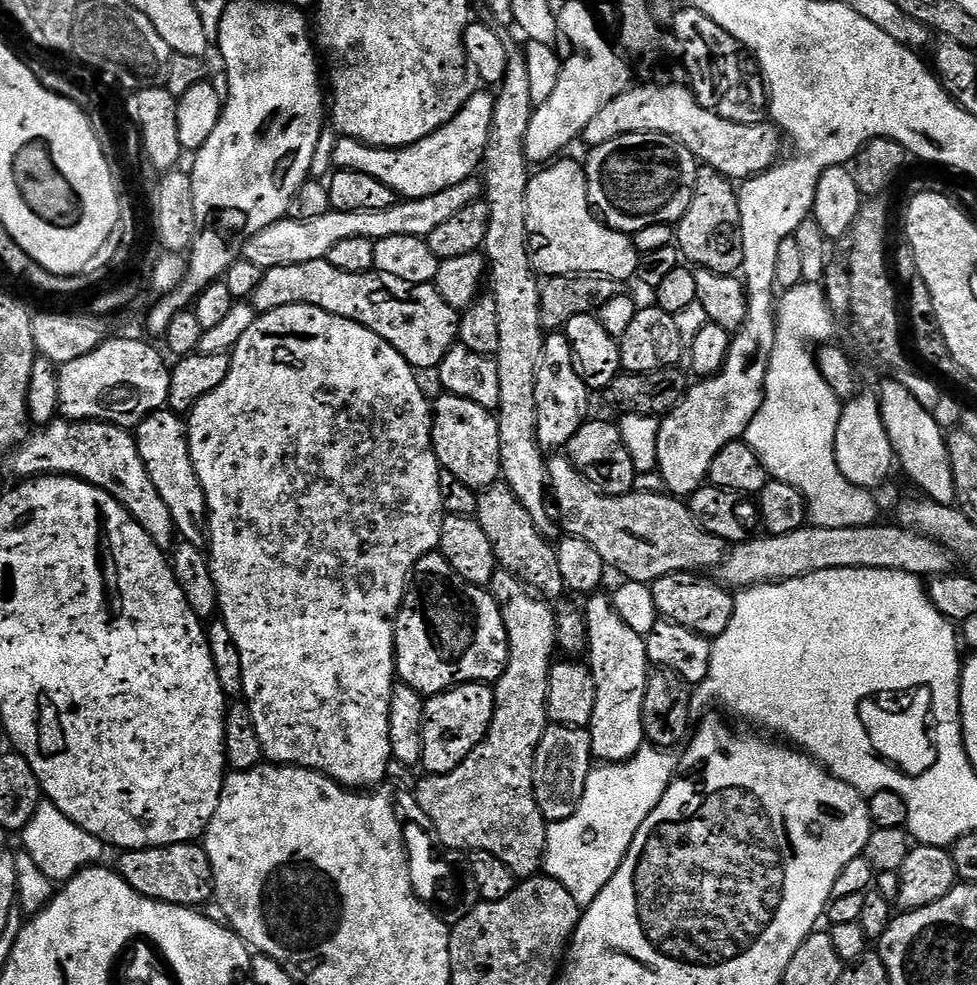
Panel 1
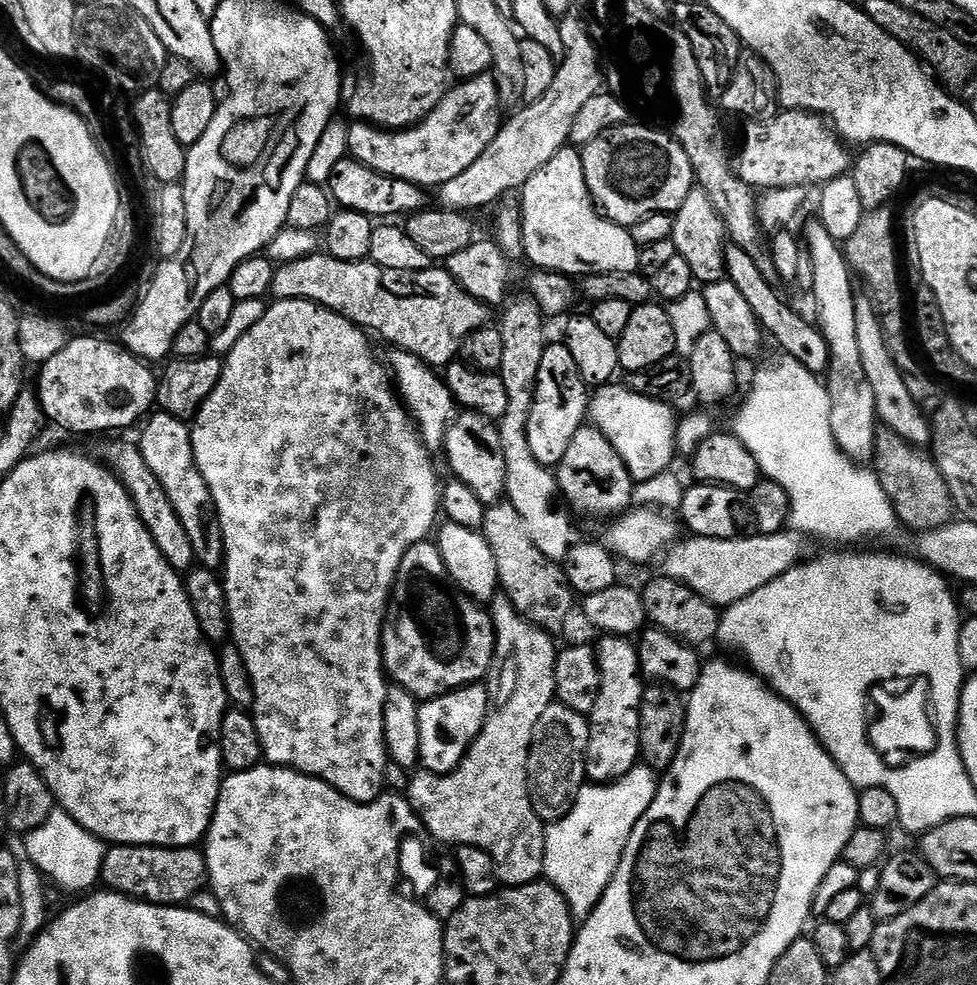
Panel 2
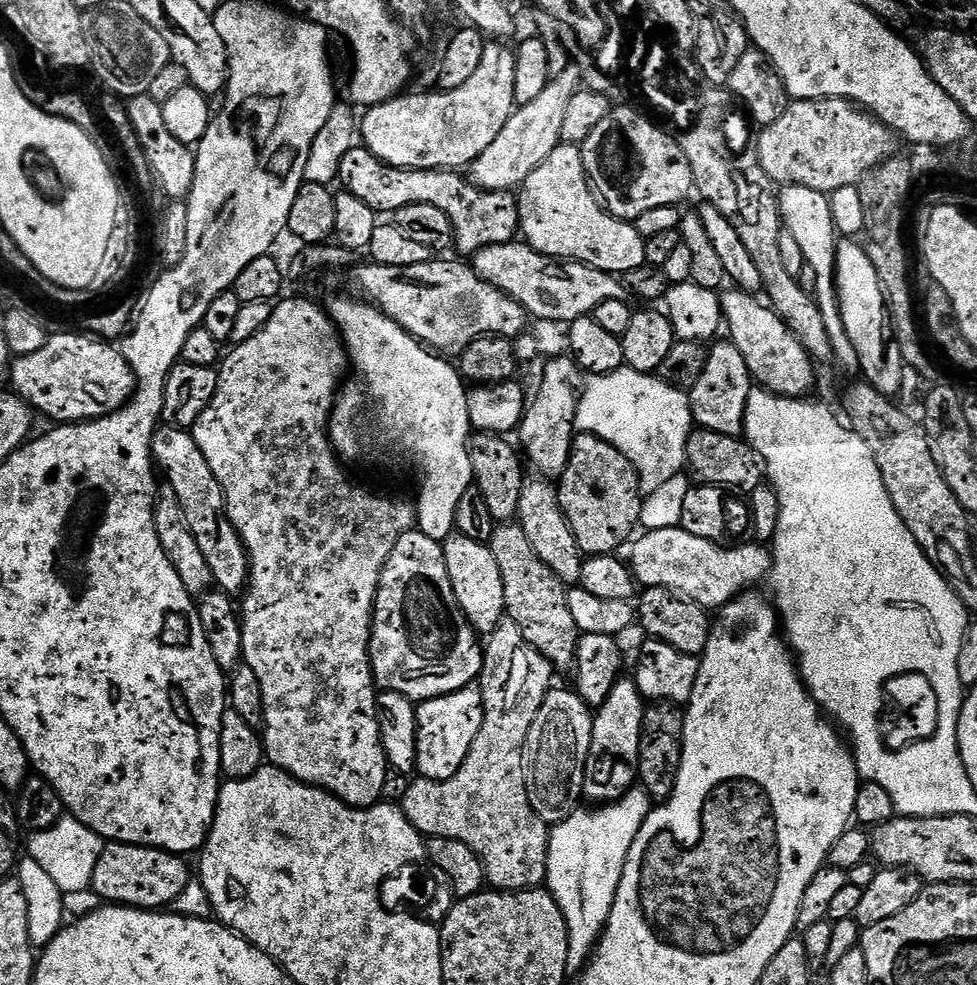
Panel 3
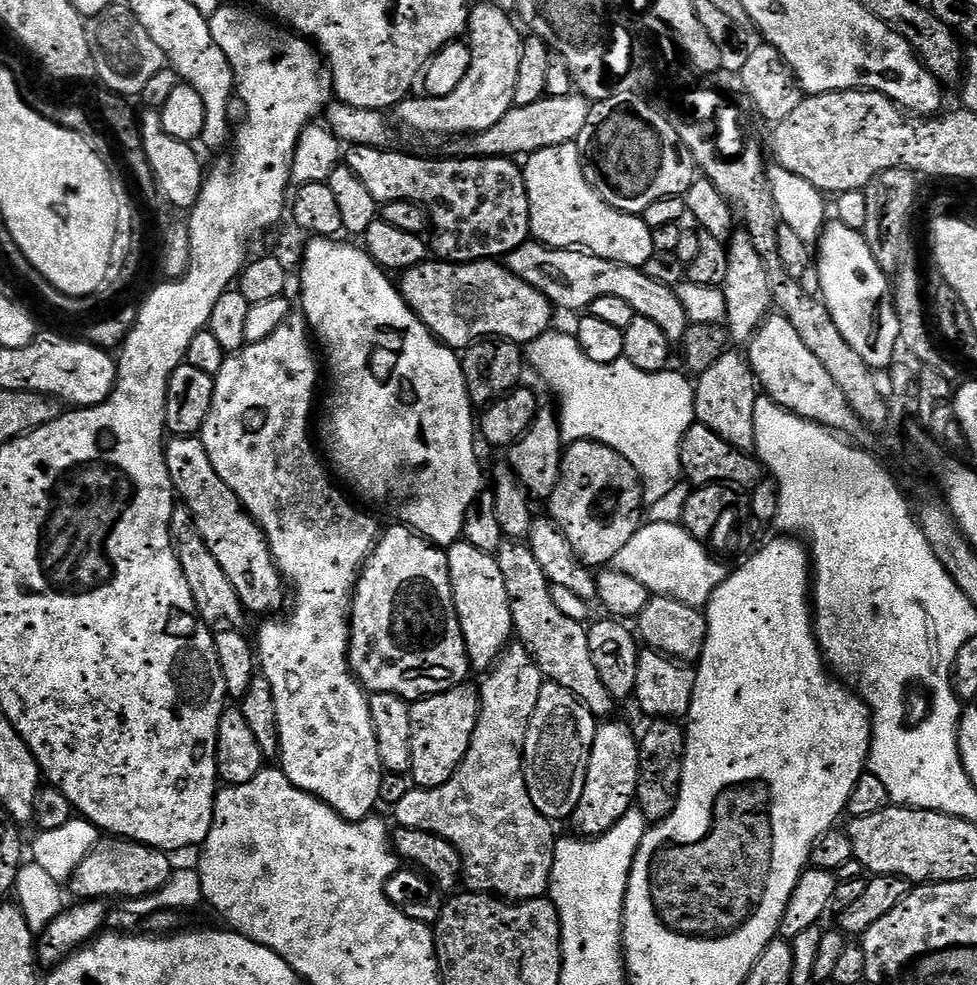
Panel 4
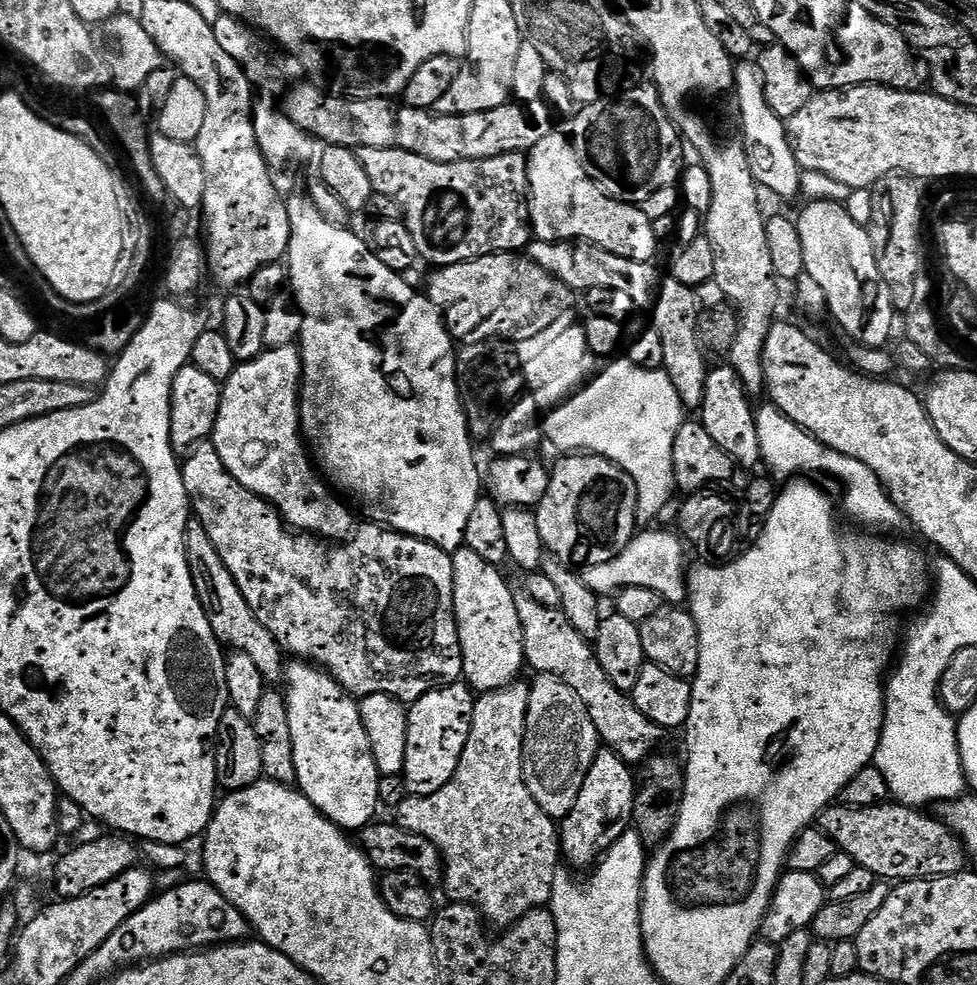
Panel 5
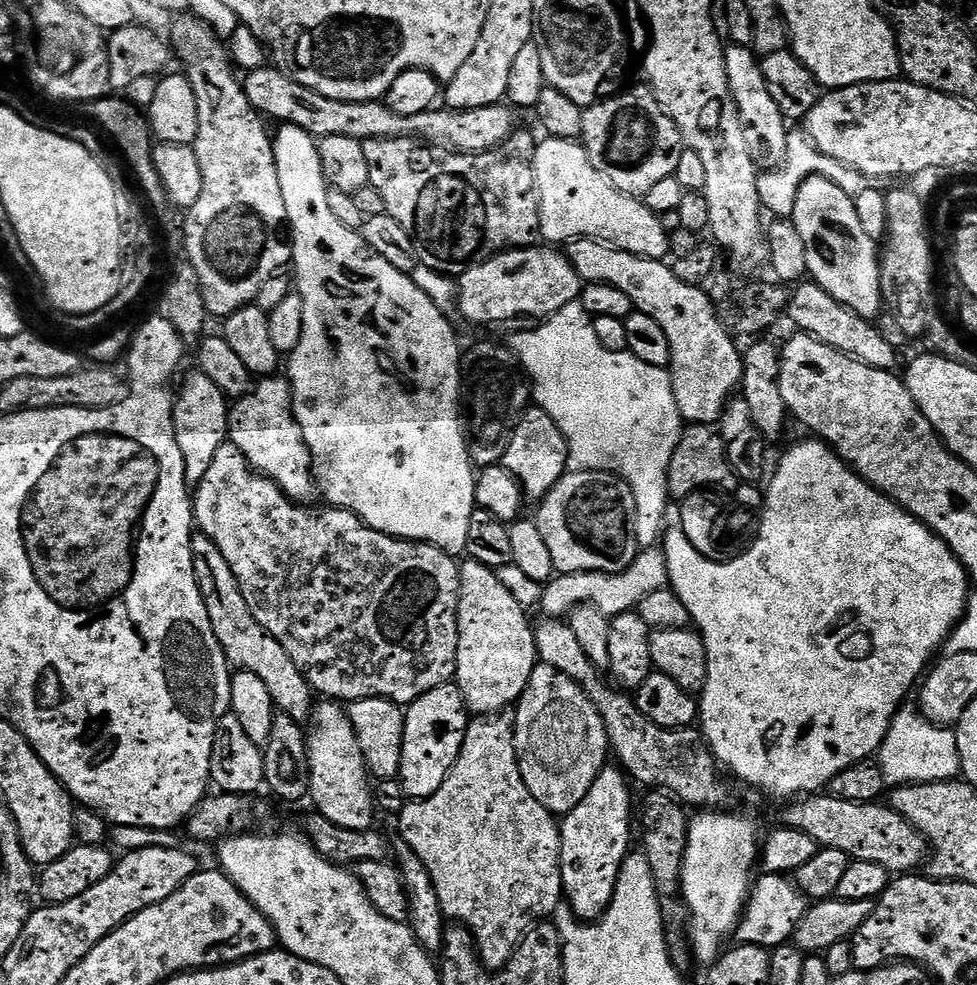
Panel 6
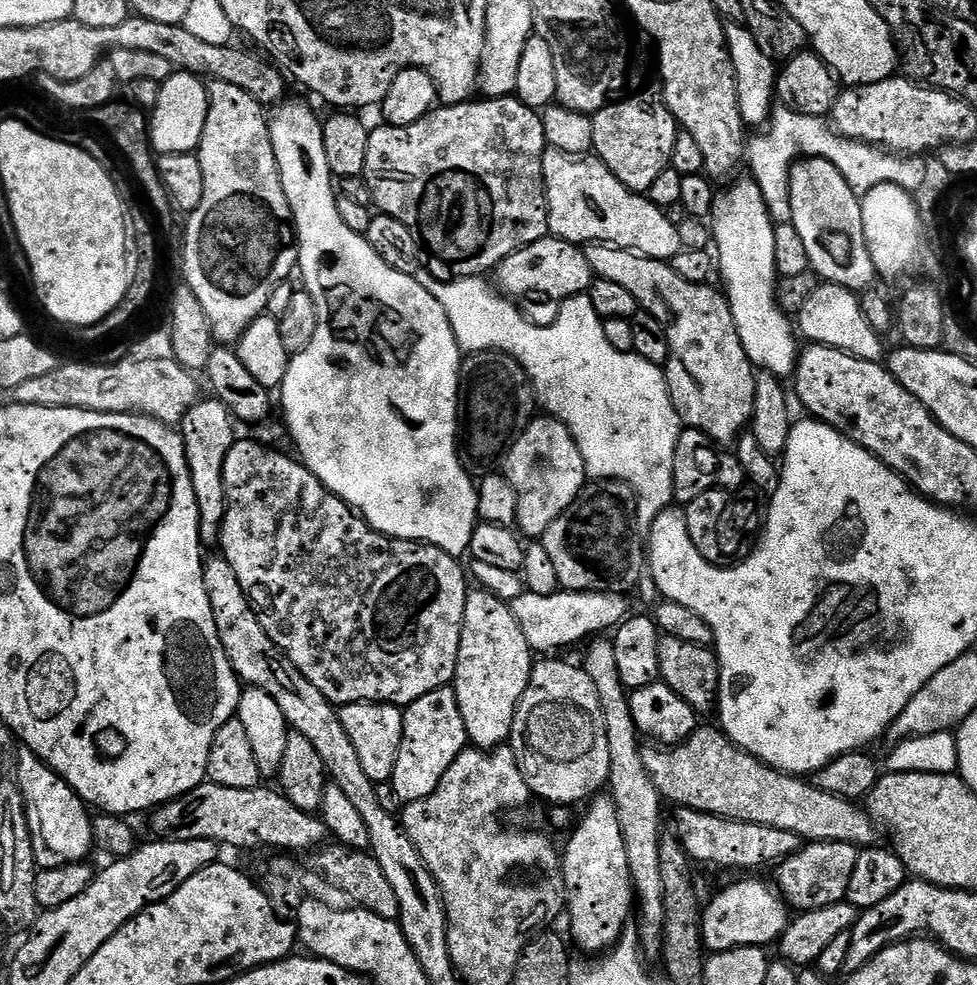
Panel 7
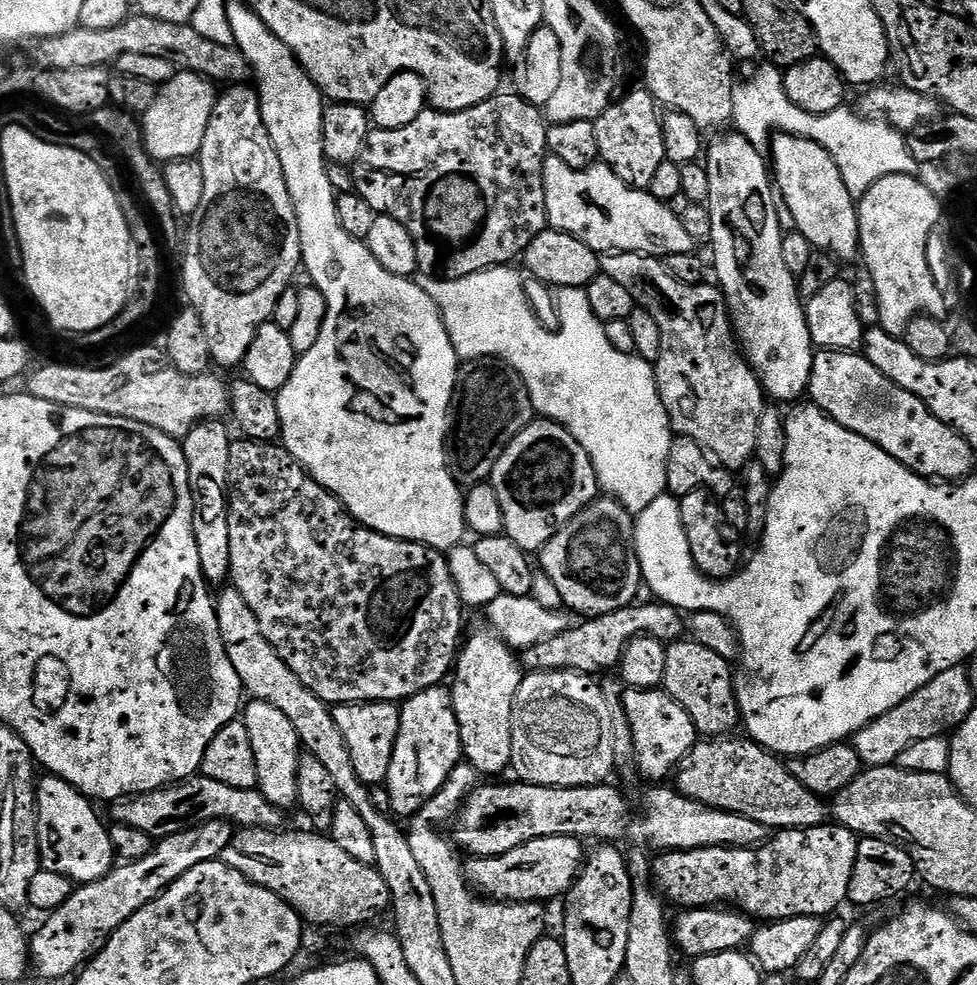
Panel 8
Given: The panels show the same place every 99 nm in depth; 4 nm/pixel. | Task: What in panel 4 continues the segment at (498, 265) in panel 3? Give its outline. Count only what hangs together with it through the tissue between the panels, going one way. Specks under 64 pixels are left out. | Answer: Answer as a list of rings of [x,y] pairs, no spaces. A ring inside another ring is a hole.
[[[529,242],[508,253],[506,267],[522,278],[522,282],[534,286],[534,290],[538,290],[557,309],[565,308],[568,312],[579,313],[589,308],[594,298],[622,298],[630,302],[636,315],[650,318],[650,322],[658,322],[658,326],[662,326],[662,334],[666,334],[666,338],[673,342],[683,341],[690,323],[685,301],[676,297],[675,287],[658,283],[641,269],[603,260],[592,252],[575,248],[550,248],[547,244]]]

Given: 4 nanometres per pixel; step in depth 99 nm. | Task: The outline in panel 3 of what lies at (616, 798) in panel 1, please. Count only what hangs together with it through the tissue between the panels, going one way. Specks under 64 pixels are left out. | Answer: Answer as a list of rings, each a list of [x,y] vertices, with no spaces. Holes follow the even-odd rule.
[[[634,786],[622,799],[593,807],[593,812],[572,812],[570,818],[551,829],[546,887],[566,918],[569,969],[583,969],[599,944],[614,906],[628,851],[653,807],[654,801],[643,787]]]

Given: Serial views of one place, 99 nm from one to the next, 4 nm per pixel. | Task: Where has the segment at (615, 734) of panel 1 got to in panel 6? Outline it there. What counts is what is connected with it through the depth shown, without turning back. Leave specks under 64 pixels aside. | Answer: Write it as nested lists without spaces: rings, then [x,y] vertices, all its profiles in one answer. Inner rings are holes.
[[[604,767],[586,798],[566,813],[560,824],[563,899],[581,922],[595,922],[604,915],[616,889],[620,865],[633,847],[634,800],[632,804],[628,784],[629,777],[619,767]]]

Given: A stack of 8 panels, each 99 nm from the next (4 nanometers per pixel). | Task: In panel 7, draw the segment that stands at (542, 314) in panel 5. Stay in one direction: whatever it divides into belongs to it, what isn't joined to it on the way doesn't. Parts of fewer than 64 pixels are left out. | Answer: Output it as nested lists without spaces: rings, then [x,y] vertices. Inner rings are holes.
[[[551,234],[530,246],[510,253],[495,269],[494,275],[499,291],[509,297],[545,296],[548,300],[556,300],[555,302],[563,302],[572,296],[585,295],[594,279],[584,248]]]

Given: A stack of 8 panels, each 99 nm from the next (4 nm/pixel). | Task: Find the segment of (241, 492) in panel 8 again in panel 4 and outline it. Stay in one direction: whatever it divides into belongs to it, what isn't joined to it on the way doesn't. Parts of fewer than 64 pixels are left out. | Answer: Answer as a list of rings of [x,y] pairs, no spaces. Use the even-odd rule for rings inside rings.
[[[196,436],[169,439],[164,457],[177,497],[182,501],[183,507],[190,510],[198,526],[198,534],[202,534],[202,542],[210,546],[210,554],[214,554],[214,559],[218,561],[218,566],[222,566],[226,578],[230,578],[230,586],[234,586],[245,609],[249,613],[265,615],[264,617],[279,613],[276,611],[284,604],[285,577],[276,565],[268,540],[256,519],[244,509],[234,490],[230,490],[230,486],[226,486],[222,478],[218,478],[206,454],[203,439]],[[407,526],[395,527],[381,535],[356,579],[348,634],[348,664],[369,693],[385,692],[415,702],[465,683],[469,679],[470,665],[452,597],[447,551]]]

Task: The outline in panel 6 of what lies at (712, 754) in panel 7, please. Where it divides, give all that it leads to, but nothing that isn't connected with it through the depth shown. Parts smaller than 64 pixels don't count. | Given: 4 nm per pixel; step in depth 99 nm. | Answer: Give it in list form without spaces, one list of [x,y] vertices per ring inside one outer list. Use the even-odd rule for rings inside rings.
[[[544,618],[541,621],[534,628],[539,663],[554,666],[554,670],[566,674],[566,678],[573,680],[591,698],[592,705],[598,710],[604,723],[611,755],[620,759],[619,767],[635,783],[637,780],[638,783],[645,784],[645,789],[648,790],[663,790],[689,809],[727,809],[732,788],[719,776],[721,773],[718,771],[716,758],[705,744],[699,727],[663,728],[650,722],[650,718],[646,718],[646,714],[638,710],[631,695],[617,690],[607,679],[604,681],[600,677],[603,675],[592,667],[578,638],[574,638],[571,623],[560,618]],[[812,794],[789,803],[784,812],[783,827],[802,830],[810,834],[821,848],[842,850],[852,860],[874,862],[886,866],[890,874],[912,874],[929,855],[928,841],[909,820],[902,818],[890,806],[883,803],[855,804],[827,794]]]

